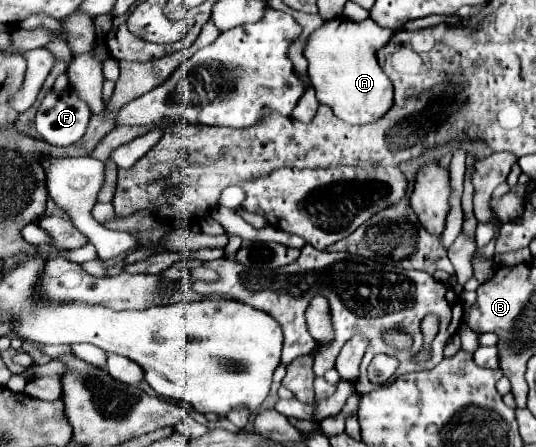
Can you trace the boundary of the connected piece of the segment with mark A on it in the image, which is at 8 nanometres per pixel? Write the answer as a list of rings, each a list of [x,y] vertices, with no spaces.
[[[345,18],[327,20],[321,28],[311,32],[303,48],[317,100],[349,124],[375,122],[393,106],[393,84],[377,60],[377,50],[389,42],[393,32],[377,24],[367,26],[367,22],[371,20],[359,24]]]

